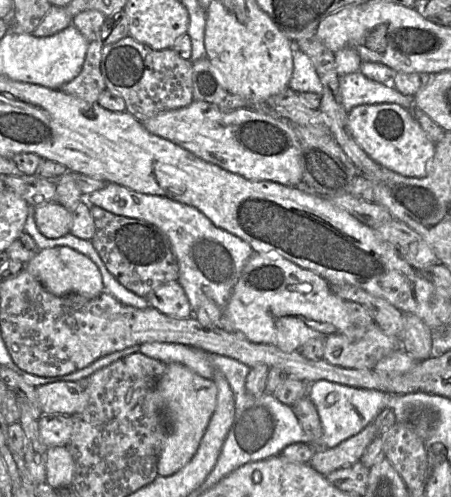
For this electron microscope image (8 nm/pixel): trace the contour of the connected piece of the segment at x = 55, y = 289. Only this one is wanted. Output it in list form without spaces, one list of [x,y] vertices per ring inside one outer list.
[[[54,246],[39,250],[24,266],[31,275],[56,296],[79,294],[88,298],[104,291],[102,275],[97,265],[86,255],[69,246]]]

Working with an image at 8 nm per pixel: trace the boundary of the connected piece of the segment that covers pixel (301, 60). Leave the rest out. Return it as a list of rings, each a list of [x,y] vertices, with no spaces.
[[[295,48],[293,52],[293,73],[289,88],[297,93],[311,92],[321,95],[323,85],[314,65],[307,55]]]

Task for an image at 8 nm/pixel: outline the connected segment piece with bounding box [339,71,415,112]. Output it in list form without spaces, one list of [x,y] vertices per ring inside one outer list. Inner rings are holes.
[[[360,71],[339,76],[341,104],[346,112],[358,105],[394,103],[405,109],[414,107],[413,97],[399,93],[393,87],[373,81]]]

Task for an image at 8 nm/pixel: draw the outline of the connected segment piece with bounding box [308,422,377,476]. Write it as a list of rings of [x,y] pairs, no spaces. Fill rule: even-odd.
[[[370,422],[358,434],[346,439],[336,447],[318,449],[308,464],[325,476],[337,469],[357,463],[376,437],[376,426]]]

